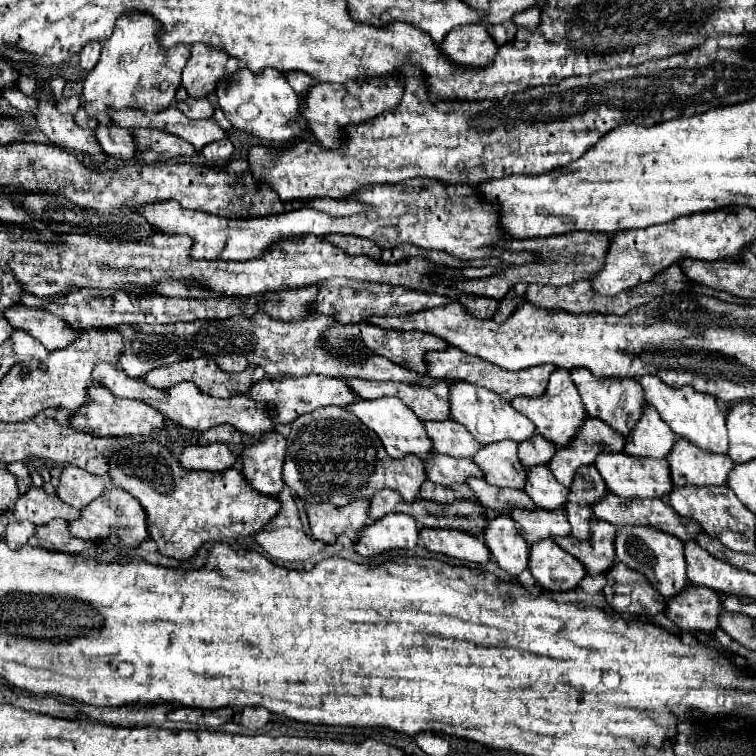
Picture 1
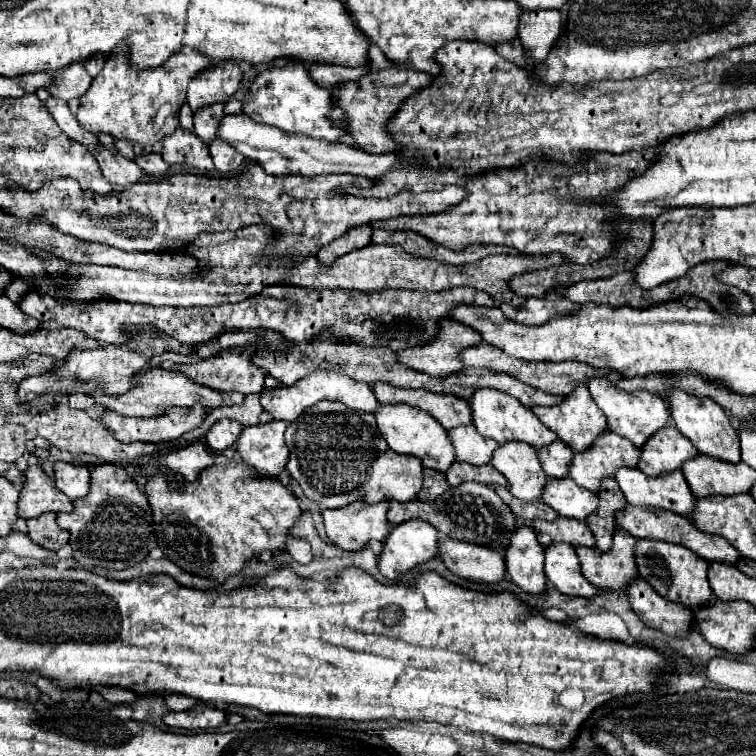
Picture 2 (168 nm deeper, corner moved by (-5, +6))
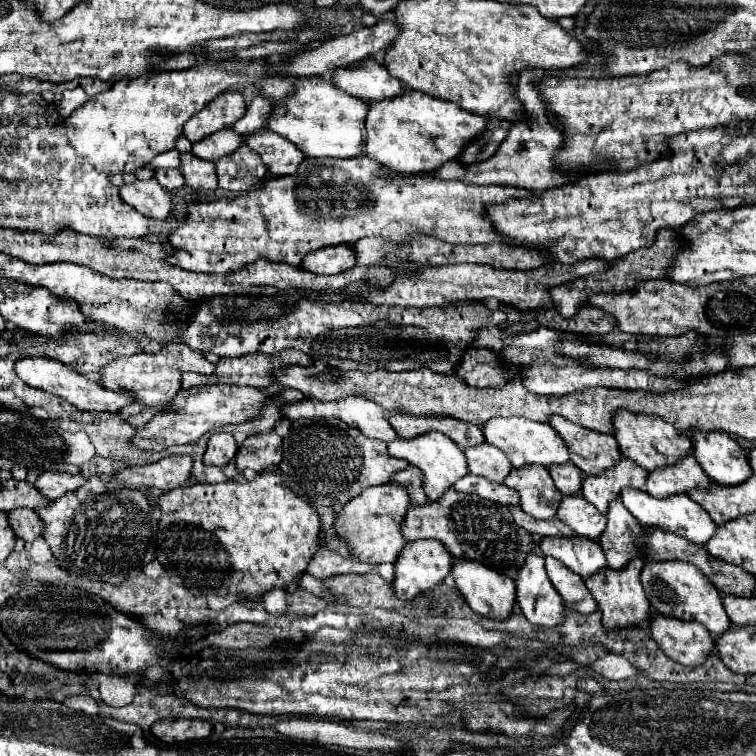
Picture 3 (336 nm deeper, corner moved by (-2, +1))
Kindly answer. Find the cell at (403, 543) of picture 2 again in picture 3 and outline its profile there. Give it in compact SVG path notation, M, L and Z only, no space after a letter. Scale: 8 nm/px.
M417 540L417 544L407 544L395 562L395 596L413 600L441 584L451 568L453 558L441 544L437 544L437 540Z

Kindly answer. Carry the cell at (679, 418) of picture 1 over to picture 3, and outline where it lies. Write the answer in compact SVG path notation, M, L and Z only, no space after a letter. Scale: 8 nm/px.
M691 432L693 456L719 486L737 486L753 476L747 452L721 432Z

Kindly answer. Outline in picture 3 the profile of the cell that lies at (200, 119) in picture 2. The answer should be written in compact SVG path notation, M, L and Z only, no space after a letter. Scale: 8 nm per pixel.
M229 130L229 132L217 132L209 136L209 140L201 140L201 144L193 144L191 152L201 160L217 162L219 158L233 154L243 144L245 144L245 136L241 138L241 134L237 134L235 130Z

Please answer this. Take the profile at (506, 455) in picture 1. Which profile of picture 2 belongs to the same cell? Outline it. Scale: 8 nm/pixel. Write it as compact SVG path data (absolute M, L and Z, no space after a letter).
M524 441L502 443L490 461L510 483L510 493L518 499L540 499L540 491L548 477L544 475L536 449Z

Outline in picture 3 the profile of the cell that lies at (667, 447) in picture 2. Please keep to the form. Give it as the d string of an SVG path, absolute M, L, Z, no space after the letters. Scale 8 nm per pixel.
M685 456L673 464L673 468L659 468L651 472L645 484L645 492L653 498L669 498L675 494L689 494L695 488L709 488L711 480L701 472L701 466L693 456Z

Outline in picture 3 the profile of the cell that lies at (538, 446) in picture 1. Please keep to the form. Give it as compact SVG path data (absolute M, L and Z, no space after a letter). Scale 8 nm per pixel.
M565 462L561 466L553 466L549 468L549 474L557 486L559 492L573 496L581 490L581 482L583 482L583 474L577 466L573 466L571 462Z

